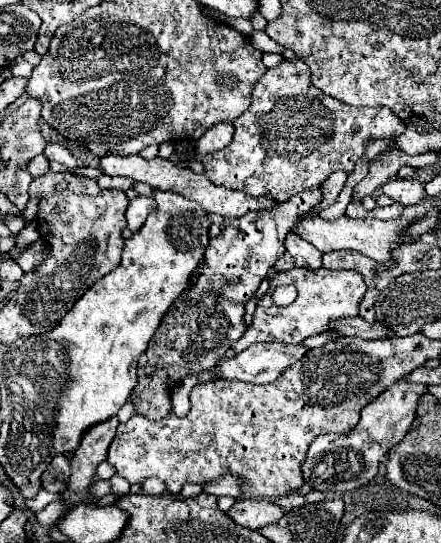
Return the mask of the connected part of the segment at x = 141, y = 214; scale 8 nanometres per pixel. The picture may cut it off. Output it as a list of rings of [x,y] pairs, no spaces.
[[[135,197],[129,201],[129,207],[125,211],[125,219],[127,219],[127,227],[135,233],[141,229],[141,225],[145,223],[147,215],[155,209],[155,201],[151,197]]]

